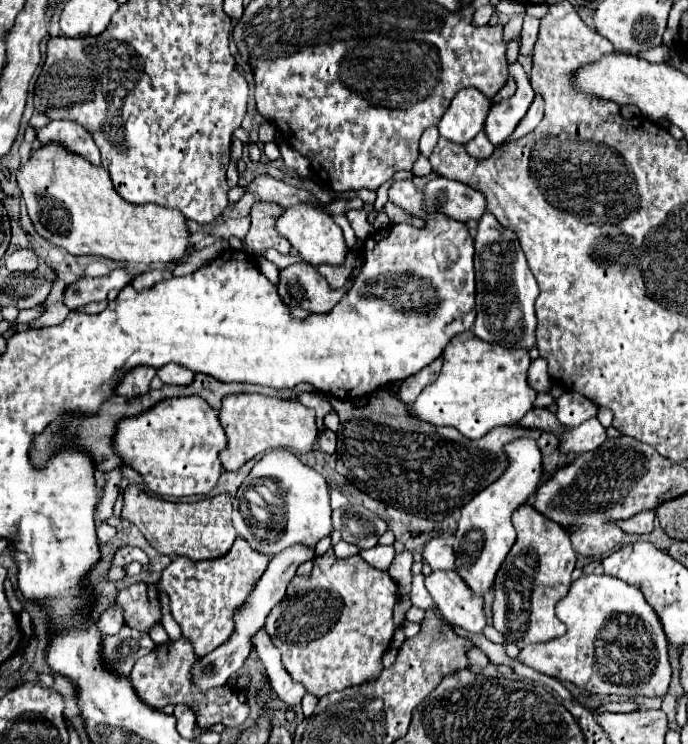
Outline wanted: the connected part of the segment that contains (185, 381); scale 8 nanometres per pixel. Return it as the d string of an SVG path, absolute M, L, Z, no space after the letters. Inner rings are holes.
M173 364L159 368L157 376L165 384L177 384L177 386L189 386L195 378L195 374L191 370L185 370L185 366L173 366Z

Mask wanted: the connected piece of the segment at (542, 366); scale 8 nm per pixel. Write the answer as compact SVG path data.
M537 358L531 366L529 366L529 386L535 392L549 392L551 388L551 378L547 372L547 362L543 358Z

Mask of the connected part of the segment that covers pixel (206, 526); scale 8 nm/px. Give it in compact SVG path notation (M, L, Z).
M135 484L123 490L123 512L121 516L133 522L149 544L161 554L179 554L189 556L191 560L209 560L219 558L231 550L237 532L231 524L231 496L219 494L199 502L169 502L145 494Z

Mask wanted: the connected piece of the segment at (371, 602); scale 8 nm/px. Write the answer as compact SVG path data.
M329 548L323 556L317 556L313 560L313 572L309 574L309 578L295 576L289 582L285 598L269 612L265 630L269 632L273 644L281 650L285 670L297 682L301 682L307 692L321 698L329 692L363 684L381 674L383 670L381 656L389 648L395 632L393 622L395 602L397 602L397 584L393 582L387 570L373 568L361 556L351 556L343 560L335 558L333 548Z

